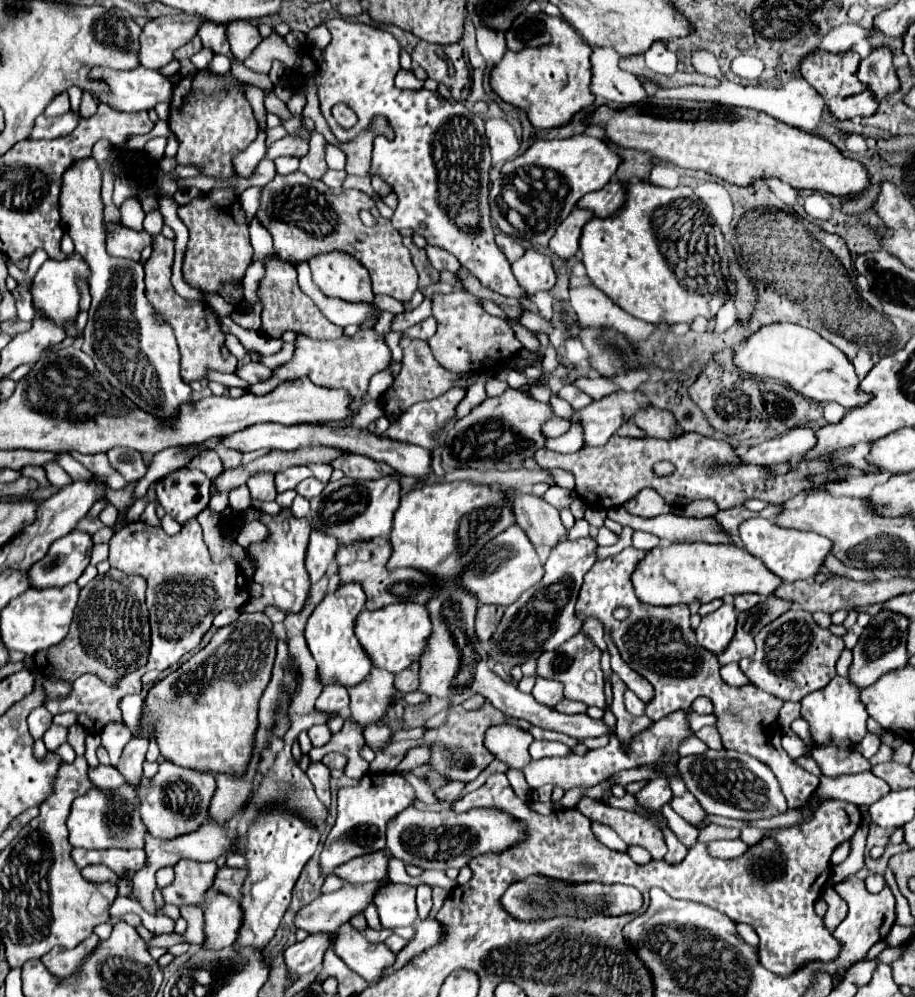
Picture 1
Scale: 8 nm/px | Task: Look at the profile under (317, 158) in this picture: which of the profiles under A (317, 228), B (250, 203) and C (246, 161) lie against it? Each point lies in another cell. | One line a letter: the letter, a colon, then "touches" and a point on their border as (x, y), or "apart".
A: touches (308, 175)
B: apart
C: apart

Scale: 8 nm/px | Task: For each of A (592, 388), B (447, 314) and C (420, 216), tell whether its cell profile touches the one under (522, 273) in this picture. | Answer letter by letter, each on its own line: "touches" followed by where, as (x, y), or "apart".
A: apart
B: apart
C: touches (517, 281)

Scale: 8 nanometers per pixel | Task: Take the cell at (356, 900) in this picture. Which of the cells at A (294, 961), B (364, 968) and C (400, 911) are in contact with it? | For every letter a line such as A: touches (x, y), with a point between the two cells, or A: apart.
A: touches (321, 932)
B: touches (340, 927)
C: touches (376, 892)

